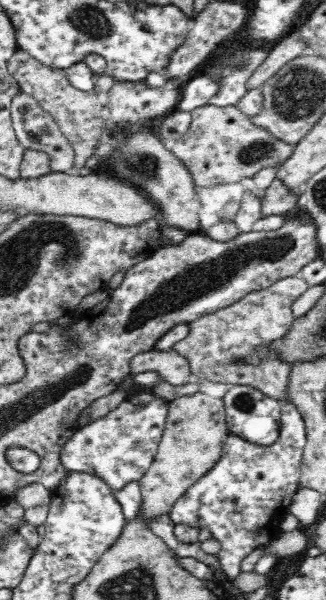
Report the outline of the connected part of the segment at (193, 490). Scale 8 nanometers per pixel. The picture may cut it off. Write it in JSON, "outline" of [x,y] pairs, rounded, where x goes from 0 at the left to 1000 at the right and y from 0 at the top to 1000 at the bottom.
{"outline":[[[862,670],[862,690],[853,727],[819,742],[773,738],[736,725],[706,723],[687,733],[687,750],[672,773],[656,777],[635,793],[607,800],[604,807],[577,813],[577,820],[534,840],[515,860],[543,878],[577,877],[583,883],[635,882],[653,895],[675,900],[678,915],[669,927],[678,947],[693,953],[693,965],[724,963],[736,953],[739,935],[779,915],[828,907],[865,887],[862,860],[883,850],[893,827],[914,817],[920,767],[926,767],[929,740],[939,737],[929,697],[908,678],[883,670]]]}

